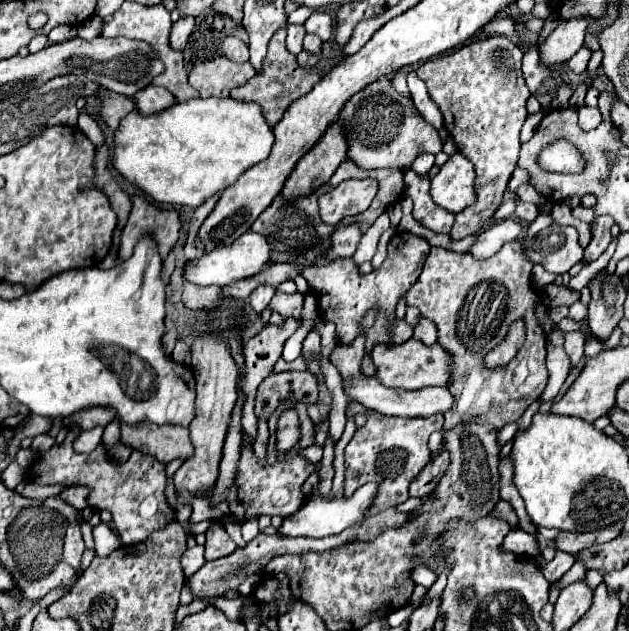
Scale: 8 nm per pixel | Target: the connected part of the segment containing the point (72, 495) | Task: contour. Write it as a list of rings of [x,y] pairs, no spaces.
[[[77,485],[77,487],[65,487],[61,493],[59,493],[59,497],[65,501],[65,503],[69,503],[71,507],[75,507],[75,509],[85,509],[85,497],[87,497],[87,493],[89,493],[89,489],[83,489],[81,485]]]

